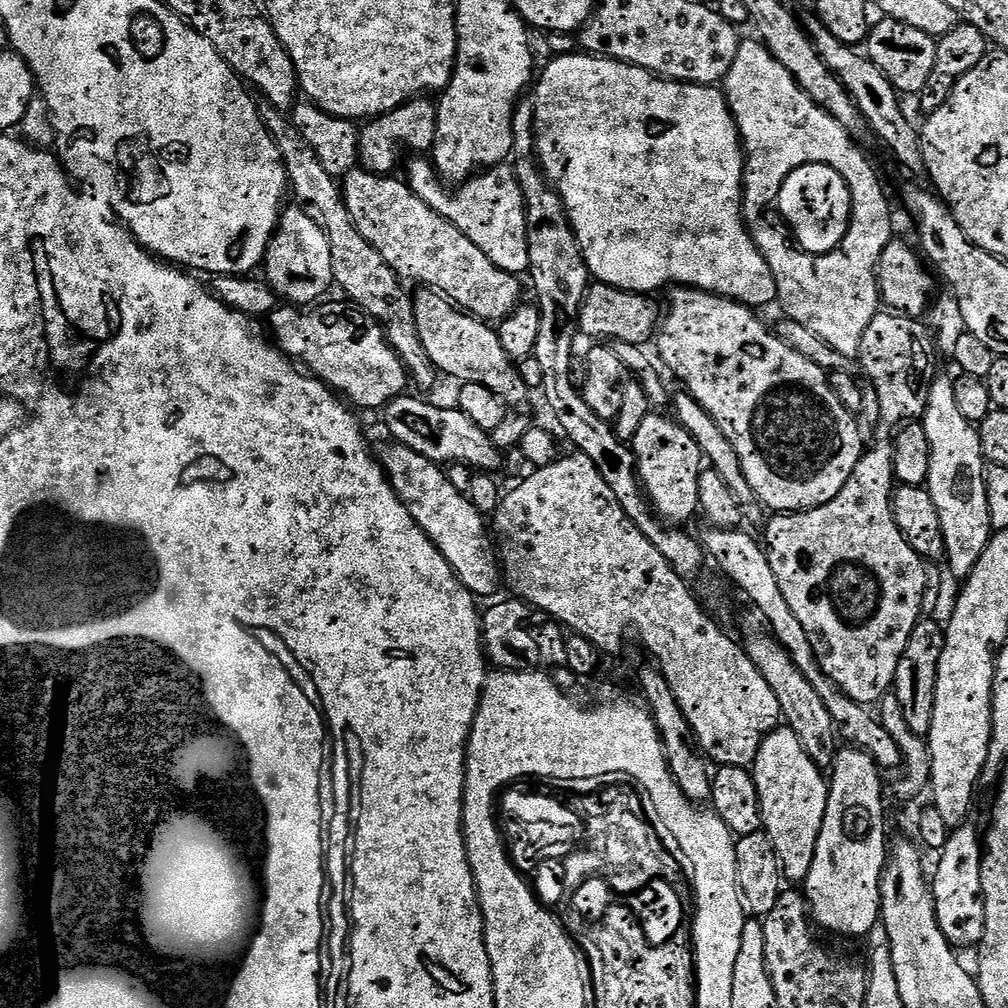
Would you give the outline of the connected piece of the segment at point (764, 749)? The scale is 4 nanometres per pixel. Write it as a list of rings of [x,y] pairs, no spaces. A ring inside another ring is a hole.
[[[778,726],[773,732],[768,733],[760,744],[756,762],[751,765],[750,771],[758,786],[763,831],[768,833],[770,842],[778,854],[783,879],[802,882],[810,874],[810,866],[814,862],[814,854],[818,846],[818,834],[822,830],[822,818],[826,814],[828,780],[825,773],[812,761],[810,754],[806,754],[802,742],[798,742],[792,729],[787,726]]]

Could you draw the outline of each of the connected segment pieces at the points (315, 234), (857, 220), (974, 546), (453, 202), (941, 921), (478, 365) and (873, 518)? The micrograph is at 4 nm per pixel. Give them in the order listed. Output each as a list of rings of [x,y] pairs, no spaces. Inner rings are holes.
[[[285,207],[280,221],[276,223],[276,233],[272,235],[268,252],[264,256],[262,276],[277,297],[291,305],[304,308],[321,301],[322,292],[333,290],[333,259],[330,238],[327,237],[323,225],[303,207],[295,207]]]
[[[751,38],[752,40],[745,39],[743,43],[741,43],[740,49],[738,50],[738,54],[734,58],[734,66],[730,66],[730,70],[728,71],[727,76],[724,77],[722,81],[722,91],[724,93],[724,97],[728,100],[728,105],[730,106],[730,110],[732,111],[732,117],[736,119],[736,125],[738,126],[738,130],[740,131],[740,139],[744,145],[744,223],[748,225],[748,232],[752,236],[753,242],[756,243],[758,246],[758,250],[764,257],[766,258],[766,262],[770,266],[770,270],[774,274],[774,282],[776,283],[776,300],[778,301],[778,304],[781,304],[782,307],[784,307],[784,313],[783,315],[787,317],[789,320],[793,320],[794,322],[798,322],[802,326],[806,326],[806,330],[814,330],[814,334],[818,334],[818,338],[822,338],[822,342],[830,342],[830,346],[834,346],[834,350],[838,350],[838,354],[842,354],[843,356],[850,356],[853,358],[859,357],[860,354],[860,347],[862,346],[862,331],[860,330],[854,330],[852,332],[852,312],[860,312],[864,308],[864,300],[876,300],[878,296],[878,289],[876,286],[876,267],[878,266],[878,262],[882,258],[882,250],[886,250],[886,246],[890,241],[894,238],[894,232],[892,232],[892,208],[888,204],[884,204],[884,188],[882,185],[880,185],[880,176],[878,173],[876,173],[876,168],[874,165],[871,164],[870,161],[868,161],[868,156],[866,153],[863,152],[861,145],[857,143],[857,141],[852,139],[851,134],[844,129],[842,126],[842,122],[838,122],[829,112],[826,110],[822,110],[822,106],[818,106],[811,98],[810,94],[806,94],[803,89],[800,88],[798,82],[793,78],[793,76],[790,74],[790,70],[786,70],[786,66],[782,66],[782,62],[778,62],[771,54],[768,47],[765,46],[765,44],[761,44],[759,39]],[[807,164],[829,164],[829,166],[834,169],[838,173],[838,175],[845,180],[848,183],[848,189],[850,190],[850,194],[852,195],[852,217],[850,218],[850,222],[848,223],[848,229],[846,230],[846,234],[844,235],[844,243],[840,244],[836,247],[836,249],[833,252],[827,252],[826,254],[822,254],[821,256],[812,256],[809,252],[805,252],[803,250],[797,250],[795,247],[788,248],[788,240],[789,237],[785,235],[783,236],[782,233],[779,232],[778,229],[775,228],[774,225],[772,225],[772,220],[770,217],[768,217],[768,207],[775,205],[777,201],[780,199],[780,191],[782,190],[782,186],[786,182],[786,178],[790,178],[790,174],[794,170],[798,170],[802,166],[806,166]]]
[[[937,375],[932,381],[932,388],[928,391],[928,405],[922,417],[926,430],[926,438],[930,442],[930,474],[927,489],[930,498],[934,498],[934,506],[938,506],[938,518],[942,518],[942,536],[946,538],[946,565],[957,576],[957,581],[963,582],[978,566],[978,558],[982,558],[982,550],[990,542],[994,531],[990,522],[990,506],[986,498],[986,461],[977,425],[958,411],[958,401],[954,399],[953,377]]]
[[[431,159],[409,160],[412,161],[408,164],[406,183],[418,198],[422,198],[422,202],[426,202],[426,206],[430,206],[430,210],[458,226],[458,230],[462,230],[462,234],[466,234],[466,238],[470,238],[470,242],[474,242],[474,246],[478,246],[494,266],[513,274],[527,273],[530,262],[528,211],[524,209],[524,195],[516,173],[507,163],[497,164],[451,188],[440,179]]]
[[[972,820],[953,829],[940,849],[938,864],[930,880],[935,916],[948,944],[955,949],[977,947],[985,934],[985,896],[982,894],[982,838]]]
[[[421,287],[417,292],[412,296],[414,321],[417,323],[423,349],[429,355],[430,362],[433,363],[437,373],[456,382],[486,386],[486,390],[494,390],[494,394],[498,394],[498,398],[502,398],[509,406],[522,403],[530,395],[530,389],[520,376],[519,367],[506,354],[497,329],[491,323],[479,320],[477,316],[471,316],[464,309],[456,307],[447,296],[440,292],[433,292],[431,288]]]
[[[865,451],[864,455],[860,457],[858,466],[854,466],[854,474],[850,474],[846,486],[842,486],[842,490],[838,490],[838,494],[830,502],[826,502],[817,508],[807,508],[805,512],[773,515],[771,517],[773,520],[767,521],[767,524],[769,523],[768,529],[765,530],[764,536],[762,535],[763,547],[770,558],[770,570],[774,570],[774,578],[778,578],[778,587],[782,589],[782,594],[785,596],[790,610],[798,617],[798,622],[802,622],[802,630],[806,630],[806,634],[810,634],[810,642],[814,646],[816,656],[820,659],[824,673],[850,699],[865,706],[872,706],[881,701],[895,685],[898,662],[906,650],[906,642],[910,642],[910,634],[914,630],[914,626],[922,618],[924,592],[930,585],[928,572],[924,569],[927,568],[925,561],[921,560],[919,554],[912,549],[910,542],[906,542],[906,538],[900,532],[900,527],[896,521],[894,488],[892,492],[892,484],[894,485],[895,480],[896,471],[894,470],[891,451]]]

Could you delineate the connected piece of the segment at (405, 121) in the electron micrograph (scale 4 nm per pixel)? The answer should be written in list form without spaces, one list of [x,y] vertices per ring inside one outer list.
[[[428,98],[407,100],[402,106],[390,110],[385,116],[369,119],[359,129],[359,163],[367,172],[376,172],[379,176],[395,173],[395,168],[400,164],[400,152],[412,152],[408,154],[428,154],[434,146],[434,138],[438,130],[438,118],[436,117],[436,104],[428,101]]]

